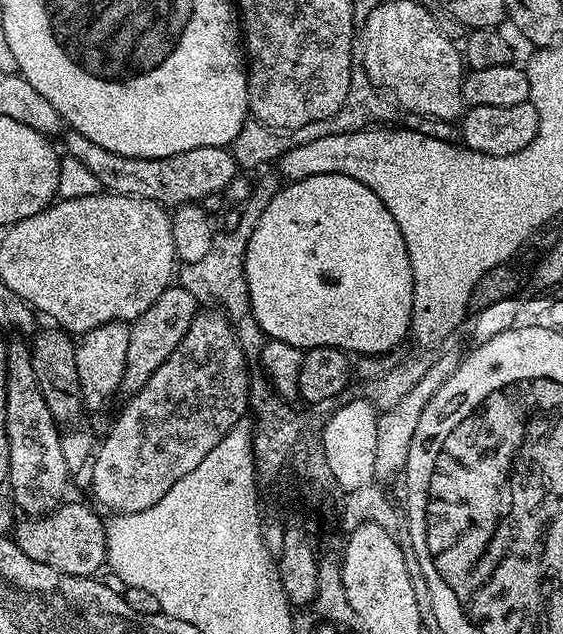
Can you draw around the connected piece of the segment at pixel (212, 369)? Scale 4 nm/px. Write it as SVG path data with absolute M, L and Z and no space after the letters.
M217 309L205 310L195 314L184 340L180 340L168 360L152 372L150 379L139 390L129 395L130 403L119 412L106 439L97 447L88 475L90 490L95 498L93 501L103 511L131 514L152 508L152 504L161 500L176 480L188 476L188 472L192 472L192 468L196 468L196 464L200 464L200 460L204 460L204 456L208 456L208 452L224 440L229 430L241 418L247 417L250 375L246 357L226 315Z

